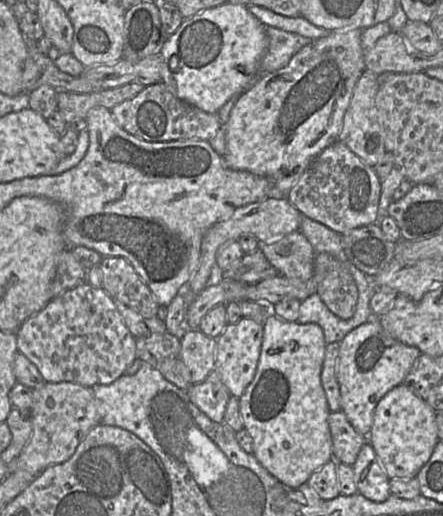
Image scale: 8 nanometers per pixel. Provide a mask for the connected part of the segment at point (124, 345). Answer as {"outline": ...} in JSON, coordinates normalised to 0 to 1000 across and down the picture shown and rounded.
{"outline":[[[187,548],[167,560],[120,578],[104,595],[56,620],[36,643],[38,676],[54,686],[90,719],[97,733],[113,742],[160,740],[187,748],[248,746],[273,729],[282,727],[287,713],[309,696],[307,655],[296,647],[269,607],[257,581],[230,558],[214,558],[199,548]]]}

